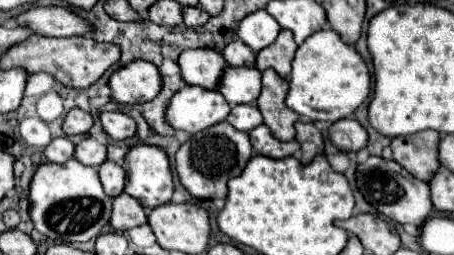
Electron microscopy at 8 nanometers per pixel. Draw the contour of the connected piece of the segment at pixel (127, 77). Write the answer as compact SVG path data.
M133 60L131 64L113 72L109 86L113 90L113 100L119 104L143 104L159 94L163 84L159 68L151 62Z

